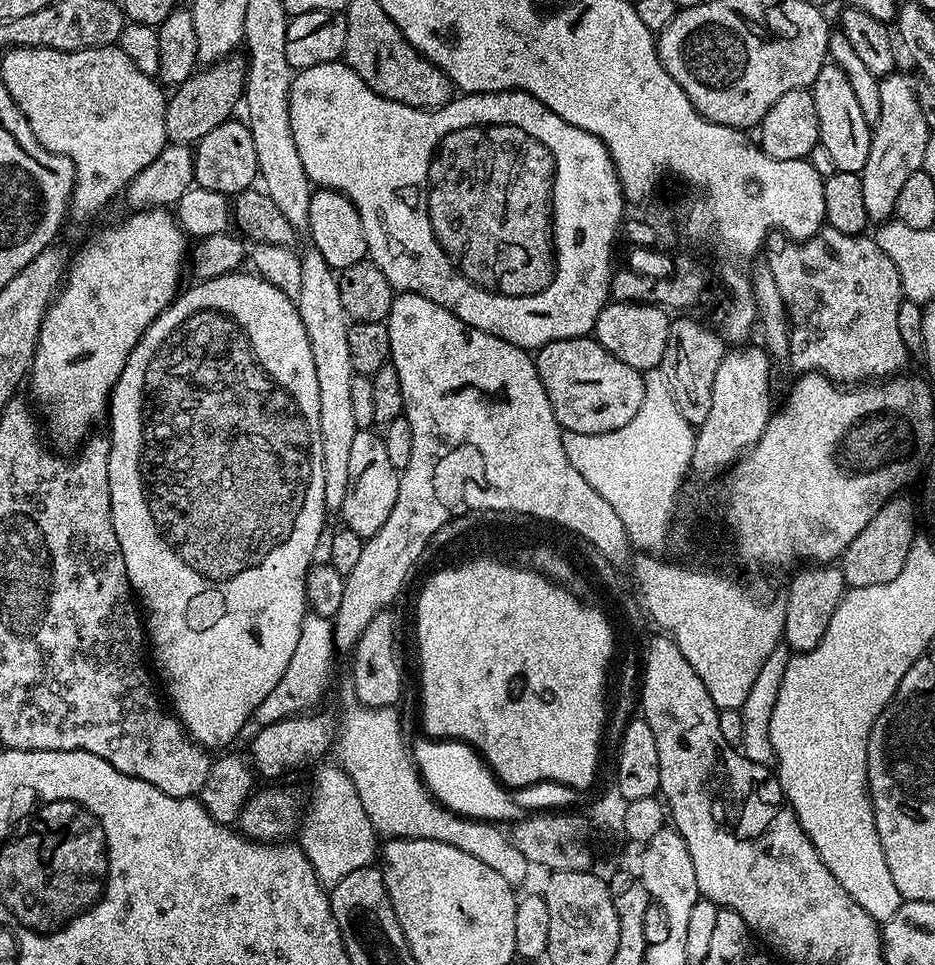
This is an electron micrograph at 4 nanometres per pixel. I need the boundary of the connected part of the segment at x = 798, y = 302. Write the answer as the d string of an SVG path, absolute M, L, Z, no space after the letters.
M828 228L813 234L808 240L799 242L788 239L782 232L775 231L769 235L763 249L763 259L770 266L770 274L774 274L774 282L778 282L778 294L782 294L782 302L787 315L791 317L789 331L790 369L793 373L818 372L822 376L841 386L860 386L865 382L883 382L897 374L903 373L904 363L910 360L906 346L902 346L902 338L898 335L898 306L903 297L903 288L899 282L898 269L890 258L882 252L875 238L868 234L851 236L838 230Z

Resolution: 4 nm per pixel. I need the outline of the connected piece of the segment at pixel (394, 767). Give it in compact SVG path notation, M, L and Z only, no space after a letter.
M353 703L353 708L348 708L338 720L338 735L334 741L334 756L344 773L354 782L354 790L362 798L362 806L366 806L366 814L377 833L384 838L397 840L417 840L426 838L434 842L446 842L446 846L458 846L458 850L466 850L466 854L474 854L478 862L486 862L490 870L498 870L506 882L514 886L528 876L530 865L528 859L512 845L509 833L495 823L470 816L461 816L450 808L437 802L431 791L426 787L415 763L410 755L406 736L400 733L400 716L395 707L391 708L365 708L363 704Z

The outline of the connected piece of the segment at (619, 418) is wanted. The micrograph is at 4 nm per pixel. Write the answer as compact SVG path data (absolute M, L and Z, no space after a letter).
M591 335L550 342L535 353L538 378L550 398L554 418L564 432L578 434L606 434L626 426L646 394L644 373L634 366L626 366L610 350L606 350Z

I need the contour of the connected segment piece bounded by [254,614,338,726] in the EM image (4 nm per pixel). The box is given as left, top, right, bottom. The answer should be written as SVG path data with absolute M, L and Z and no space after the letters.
M305 615L302 634L298 634L298 647L290 657L290 666L286 666L286 674L282 674L278 686L274 686L274 690L270 690L270 694L266 694L266 698L258 705L255 723L258 722L257 725L260 726L273 724L315 709L332 680L332 663L336 656L338 657L338 649L334 642L332 620L327 616Z

